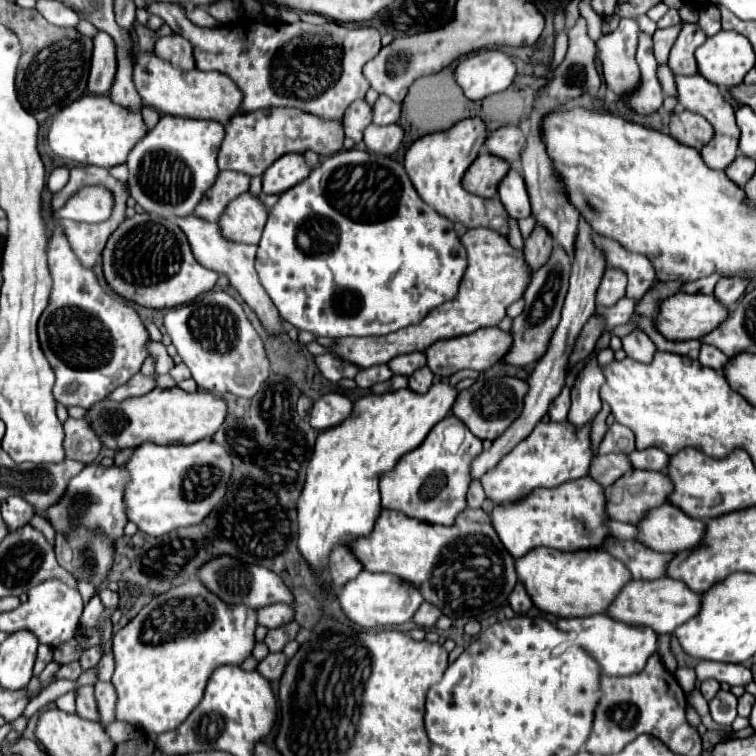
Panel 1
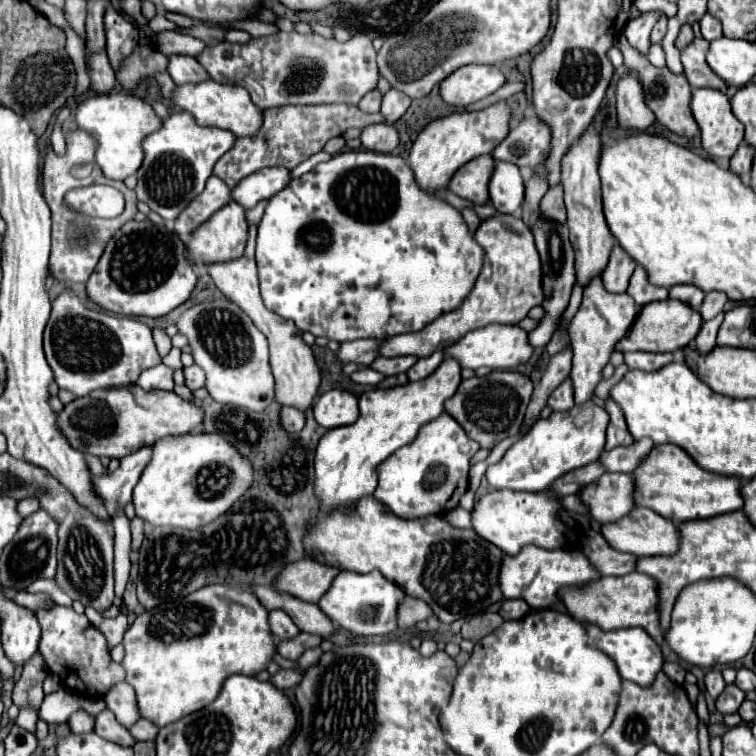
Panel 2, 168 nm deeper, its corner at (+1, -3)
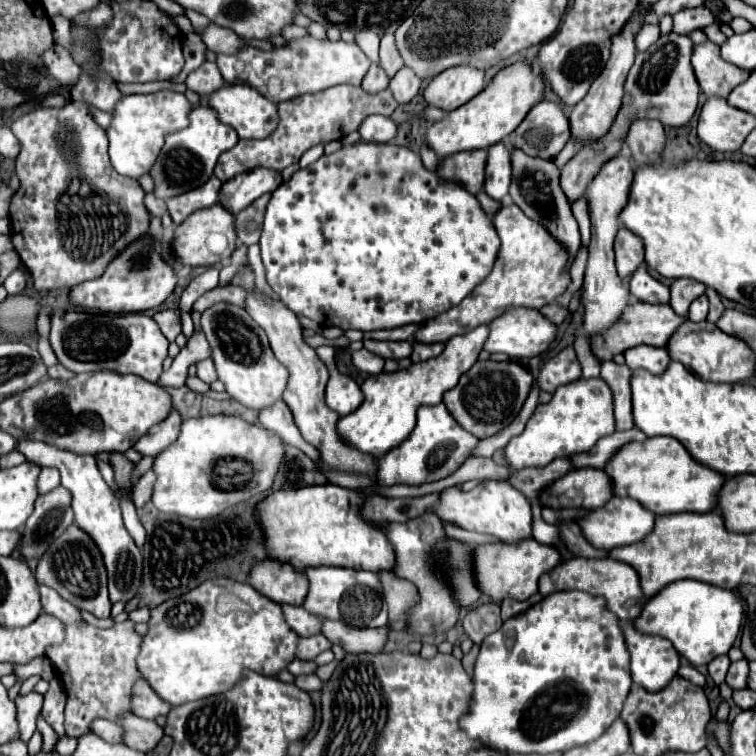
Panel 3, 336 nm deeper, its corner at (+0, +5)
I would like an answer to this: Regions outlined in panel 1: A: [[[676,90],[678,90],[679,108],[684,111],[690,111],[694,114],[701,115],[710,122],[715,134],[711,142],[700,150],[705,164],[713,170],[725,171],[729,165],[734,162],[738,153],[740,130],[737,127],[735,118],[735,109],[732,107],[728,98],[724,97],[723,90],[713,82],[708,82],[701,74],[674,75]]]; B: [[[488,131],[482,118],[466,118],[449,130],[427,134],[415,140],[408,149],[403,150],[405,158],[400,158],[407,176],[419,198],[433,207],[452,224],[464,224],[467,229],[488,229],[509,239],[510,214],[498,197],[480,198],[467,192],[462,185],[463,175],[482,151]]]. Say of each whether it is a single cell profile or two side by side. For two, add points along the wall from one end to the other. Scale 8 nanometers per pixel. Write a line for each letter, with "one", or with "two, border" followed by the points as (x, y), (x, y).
A: one
B: one

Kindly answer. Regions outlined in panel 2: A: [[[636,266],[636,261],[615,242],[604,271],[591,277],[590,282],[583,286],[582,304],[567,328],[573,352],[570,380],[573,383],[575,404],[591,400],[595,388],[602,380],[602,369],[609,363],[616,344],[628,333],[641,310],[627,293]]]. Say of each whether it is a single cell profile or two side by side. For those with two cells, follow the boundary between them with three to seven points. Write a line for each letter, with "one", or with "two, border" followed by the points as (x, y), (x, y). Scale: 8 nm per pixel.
A: two, border (601, 274), (603, 286), (607, 290), (611, 292), (626, 292)

